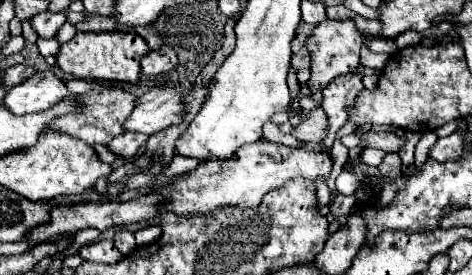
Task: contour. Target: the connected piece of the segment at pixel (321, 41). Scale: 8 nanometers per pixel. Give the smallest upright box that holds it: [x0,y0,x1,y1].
[305,19,363,97]

